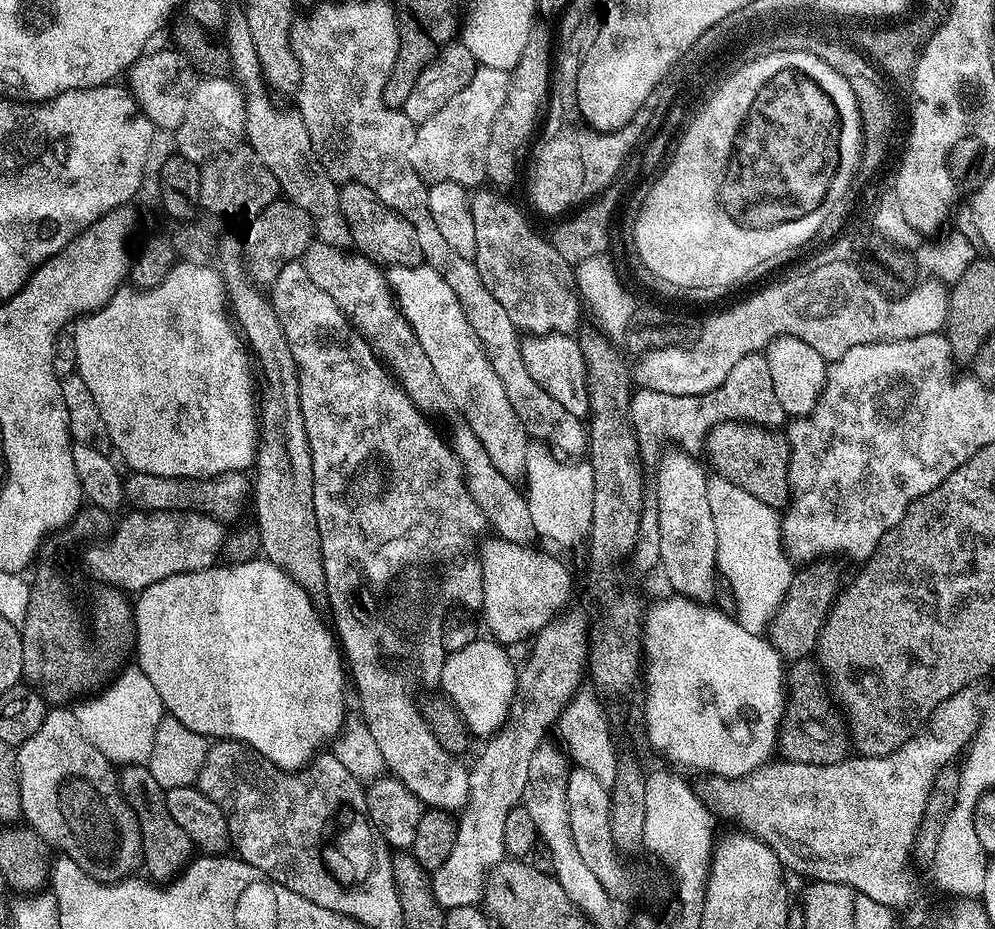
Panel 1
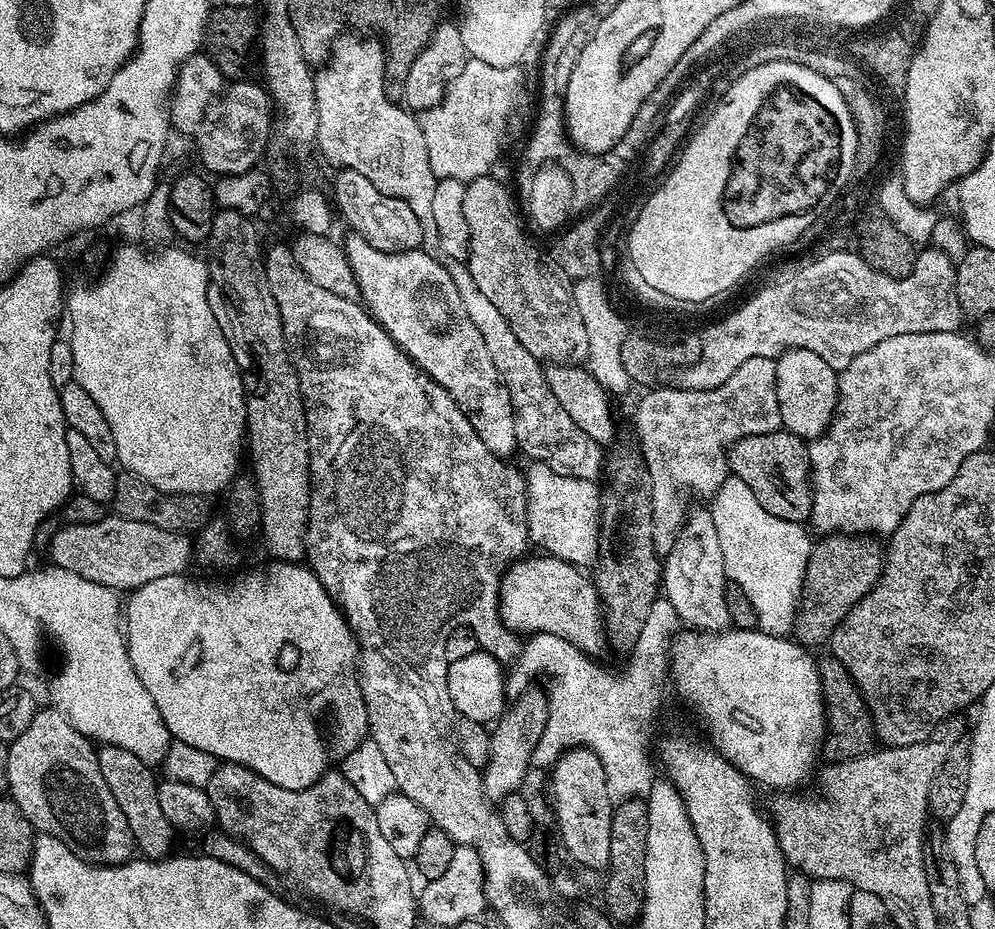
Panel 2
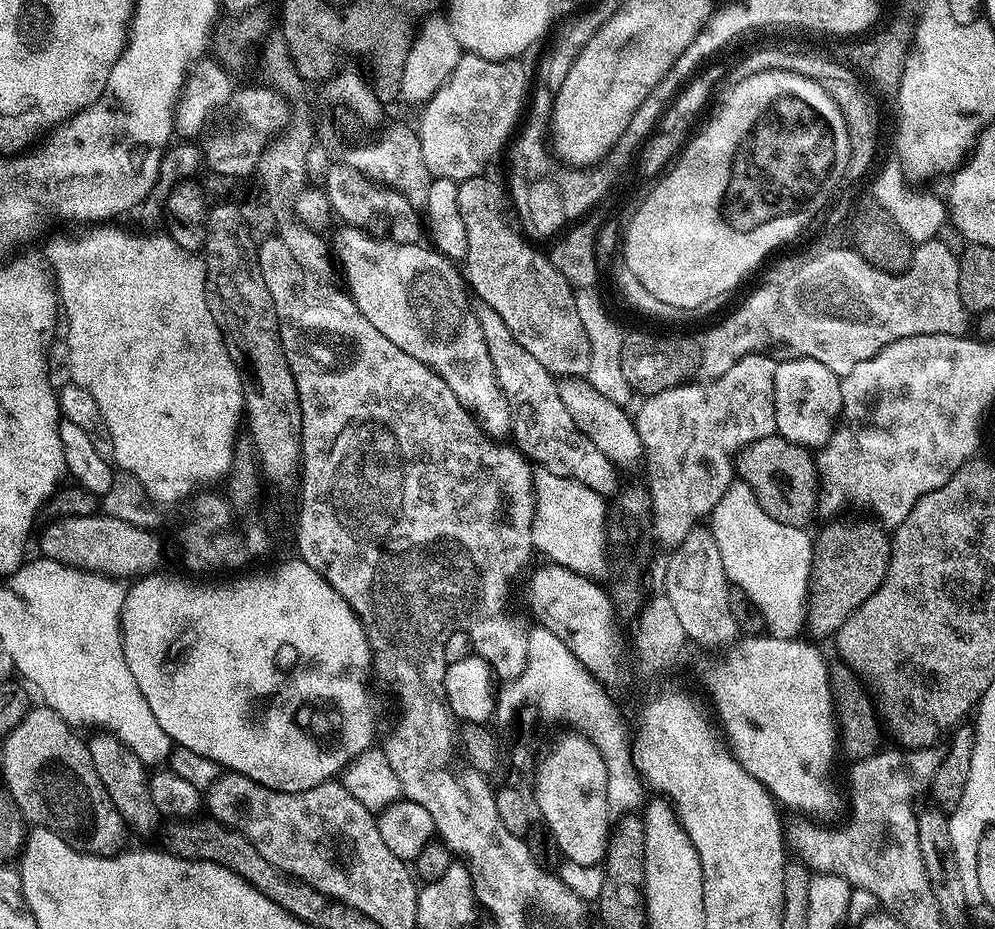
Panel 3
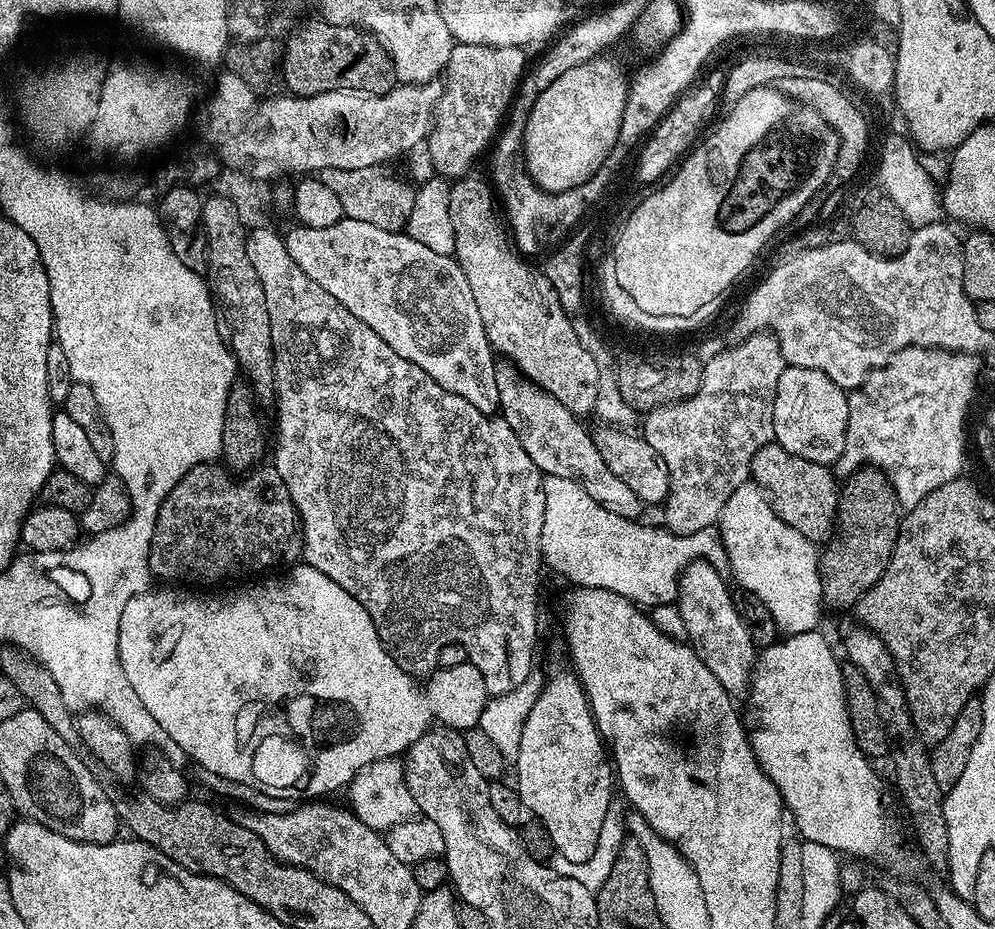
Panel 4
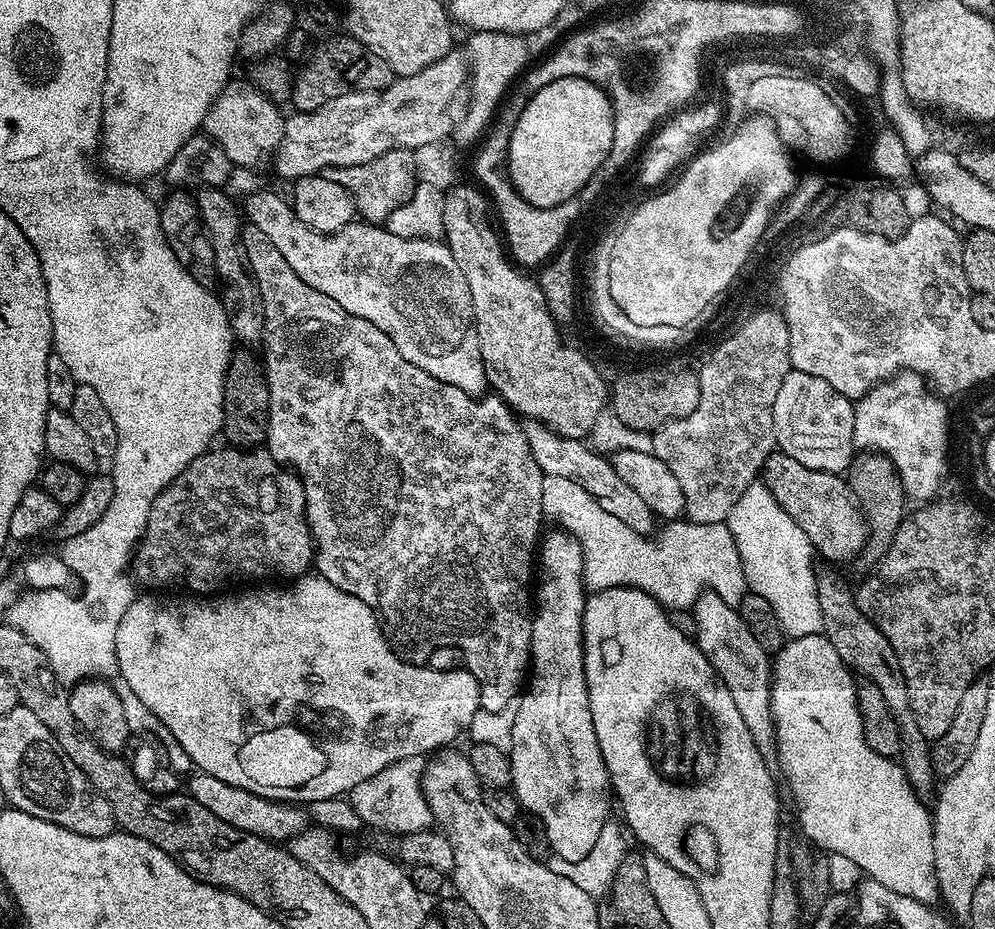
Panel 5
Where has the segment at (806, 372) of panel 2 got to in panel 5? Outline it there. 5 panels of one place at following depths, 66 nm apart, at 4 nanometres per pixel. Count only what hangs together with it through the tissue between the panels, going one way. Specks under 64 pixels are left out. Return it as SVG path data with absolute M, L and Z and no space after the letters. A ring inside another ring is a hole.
M791 371L782 378L778 398L774 402L776 448L790 458L810 466L810 470L847 473L857 451L854 442L854 404L847 400L830 382L814 378L814 374Z

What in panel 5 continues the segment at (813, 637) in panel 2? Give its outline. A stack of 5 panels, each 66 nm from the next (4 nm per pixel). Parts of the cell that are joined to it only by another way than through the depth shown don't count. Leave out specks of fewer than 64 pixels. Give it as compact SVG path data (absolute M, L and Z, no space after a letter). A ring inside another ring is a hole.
M861 451L853 455L852 465L848 467L846 479L853 496L856 497L857 504L860 505L868 521L868 543L864 545L862 560L865 560L868 566L875 566L886 554L890 542L894 542L894 534L906 515L906 507L904 508L906 497L902 478L894 462L890 462L890 458L884 453Z

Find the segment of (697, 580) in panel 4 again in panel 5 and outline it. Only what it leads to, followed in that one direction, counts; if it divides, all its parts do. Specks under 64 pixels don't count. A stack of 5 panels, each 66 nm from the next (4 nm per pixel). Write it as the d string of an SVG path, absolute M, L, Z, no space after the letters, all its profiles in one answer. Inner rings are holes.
M711 590L700 593L690 609L692 620L696 623L694 639L696 645L706 654L710 666L718 678L730 690L734 706L741 711L742 722L754 740L754 746L769 767L776 764L776 727L772 714L772 660L764 652L750 632L750 626L740 616L733 605L722 602L718 594Z

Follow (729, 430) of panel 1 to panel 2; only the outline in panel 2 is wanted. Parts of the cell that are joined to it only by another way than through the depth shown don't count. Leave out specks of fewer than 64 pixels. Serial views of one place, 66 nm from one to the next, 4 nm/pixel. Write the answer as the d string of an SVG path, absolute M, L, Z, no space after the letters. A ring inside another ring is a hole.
M781 430L754 434L732 443L726 453L731 475L750 486L763 509L776 518L799 524L812 513L812 481L808 466L808 444L793 432Z

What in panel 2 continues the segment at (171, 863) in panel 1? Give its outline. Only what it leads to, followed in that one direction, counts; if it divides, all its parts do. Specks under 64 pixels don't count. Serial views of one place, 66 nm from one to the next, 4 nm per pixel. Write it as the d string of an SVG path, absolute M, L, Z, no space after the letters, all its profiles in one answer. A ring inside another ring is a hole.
M103 745L97 751L98 770L102 770L102 779L110 786L110 794L114 794L114 802L118 802L122 814L126 814L126 822L132 831L132 839L141 857L149 860L163 860L173 851L172 843L178 837L177 829L162 814L162 806L158 803L157 777L152 777L153 769L142 762L130 750L122 750L122 746Z

